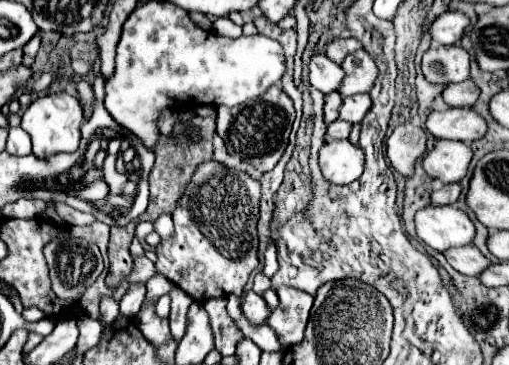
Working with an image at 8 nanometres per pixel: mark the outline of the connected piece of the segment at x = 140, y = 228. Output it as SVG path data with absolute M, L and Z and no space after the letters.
M147 222L144 224L138 224L135 231L135 236L139 239L140 243L142 244L145 250L150 250L155 252L156 248L150 247L148 243L146 243L146 235L151 233L154 230L153 222Z

